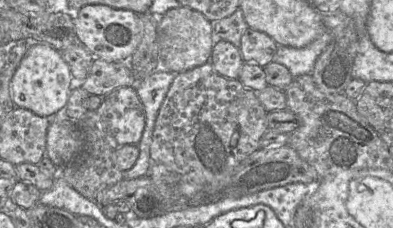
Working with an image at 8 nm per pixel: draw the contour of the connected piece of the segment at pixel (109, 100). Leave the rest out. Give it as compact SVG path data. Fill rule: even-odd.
M119 87L105 95L94 113L96 127L113 149L126 144L139 144L145 128L145 109L134 87Z

